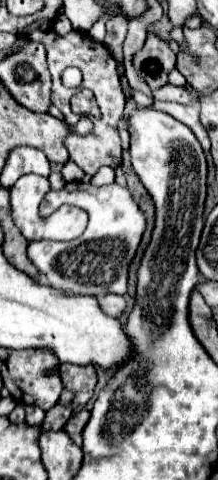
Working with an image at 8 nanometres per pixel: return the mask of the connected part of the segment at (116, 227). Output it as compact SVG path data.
M82 181L66 183L64 189L50 191L44 197L44 201L40 203L40 213L54 213L62 205L76 205L88 211L90 221L86 231L78 239L68 243L52 243L52 241L30 243L28 255L32 263L46 277L46 281L60 291L94 295L94 297L102 297L104 293L126 295L128 267L146 231L146 215L134 201L132 193L116 183L104 187L92 187L90 183Z

